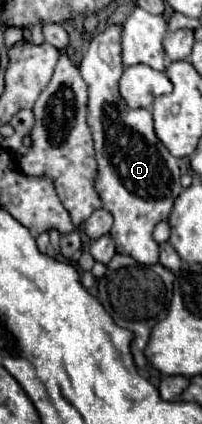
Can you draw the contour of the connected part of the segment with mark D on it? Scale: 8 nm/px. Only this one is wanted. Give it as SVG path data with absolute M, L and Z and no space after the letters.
M109 24L105 30L97 32L91 38L91 44L81 58L79 70L81 70L83 80L89 86L89 116L87 116L87 122L89 122L91 132L93 132L97 164L99 164L95 188L101 196L103 208L107 212L111 212L113 220L115 220L115 224L111 228L111 238L117 244L117 252L135 258L139 264L151 266L151 264L159 262L159 244L153 238L153 228L155 228L157 222L169 218L169 214L173 210L173 202L181 192L179 164L177 164L179 160L175 156L171 156L169 150L155 136L151 112L145 110L145 108L133 110L119 96L117 82L119 82L121 72L123 72L123 64L121 64L121 26L119 24Z

